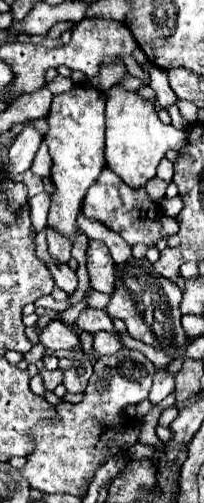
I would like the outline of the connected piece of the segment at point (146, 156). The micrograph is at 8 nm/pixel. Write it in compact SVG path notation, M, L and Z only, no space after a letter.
M114 85L106 93L106 163L126 185L144 187L148 179L156 175L156 167L168 149L180 151L186 145L186 133L164 125L158 119L158 109L152 101L140 97L136 91L128 91Z

